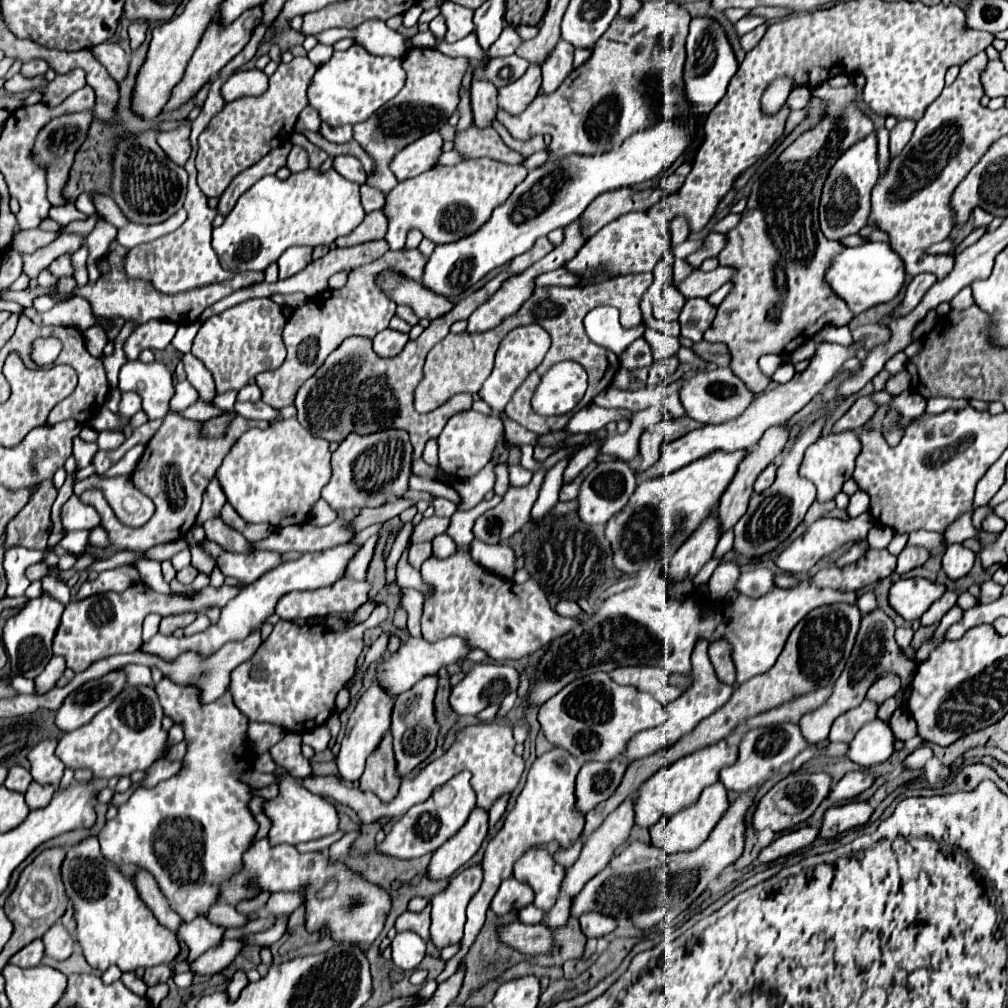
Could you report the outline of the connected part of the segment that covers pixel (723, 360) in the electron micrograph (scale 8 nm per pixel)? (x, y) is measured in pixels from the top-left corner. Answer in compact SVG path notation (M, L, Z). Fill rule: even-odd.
M697 342L691 346L691 350L705 362L713 362L717 366L729 366L727 346L725 344L709 344L709 342Z

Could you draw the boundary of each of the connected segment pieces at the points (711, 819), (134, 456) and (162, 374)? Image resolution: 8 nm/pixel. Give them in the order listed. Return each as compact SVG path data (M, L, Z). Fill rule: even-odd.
M713 784L713 786L707 786L703 792L701 792L701 798L691 804L689 808L683 808L681 812L677 812L675 816L671 818L661 818L657 824L653 824L649 828L651 832L651 844L665 850L667 854L673 854L673 852L683 852L683 850L695 850L697 846L701 846L707 836L711 834L711 830L715 828L715 824L719 822L719 818L723 816L723 812L727 810L729 802L727 802L727 790L723 788L723 784Z
M138 444L130 449L115 465L101 476L114 477L119 475L131 474L141 459L145 450L144 445Z
M129 360L119 372L119 392L137 392L149 420L165 418L169 400L175 394L171 380L173 374L159 362L143 364L139 360Z

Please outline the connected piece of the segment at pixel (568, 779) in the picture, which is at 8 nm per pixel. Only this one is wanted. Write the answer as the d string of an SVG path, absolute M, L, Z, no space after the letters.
M553 748L551 752L545 752L529 768L525 788L517 796L515 808L507 814L503 828L485 846L485 854L483 854L483 862L481 862L483 882L481 882L481 888L477 890L477 894L467 904L465 936L459 942L459 952L445 964L443 972L437 976L437 982L447 980L457 970L459 962L463 960L463 956L467 954L471 944L475 942L475 938L485 922L485 912L487 912L497 888L501 886L501 882L511 876L511 868L513 868L515 860L531 846L547 844L551 840L557 840L561 846L571 846L581 836L583 826L585 826L585 814L581 814L575 806L575 776L577 776L579 768L581 768L581 764L563 748Z

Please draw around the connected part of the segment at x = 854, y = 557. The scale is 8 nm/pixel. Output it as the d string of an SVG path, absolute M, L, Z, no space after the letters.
M862 540L857 545L853 545L851 549L840 556L837 561L836 565L840 568L852 564L853 562L857 561L868 549L868 542L867 540Z

